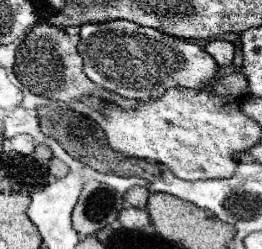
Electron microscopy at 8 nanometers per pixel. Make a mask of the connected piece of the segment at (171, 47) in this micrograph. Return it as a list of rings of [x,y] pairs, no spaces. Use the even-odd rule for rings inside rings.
[[[126,20],[80,26],[78,52],[84,58],[84,74],[92,82],[132,100],[156,98],[170,88],[206,88],[218,74],[214,58],[198,44]]]

